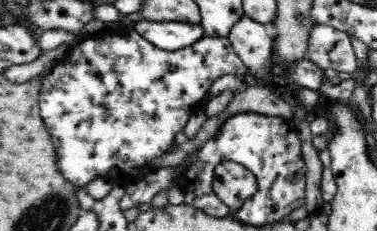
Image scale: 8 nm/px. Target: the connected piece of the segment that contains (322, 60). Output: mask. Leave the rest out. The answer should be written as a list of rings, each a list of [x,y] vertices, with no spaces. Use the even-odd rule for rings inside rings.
[[[315,23],[307,39],[307,60],[336,76],[352,76],[357,67],[351,36],[330,25]]]

